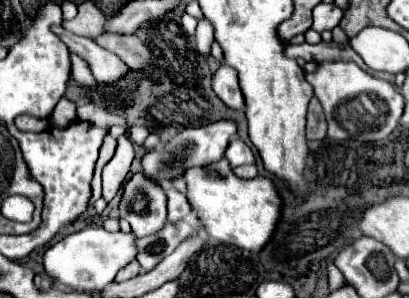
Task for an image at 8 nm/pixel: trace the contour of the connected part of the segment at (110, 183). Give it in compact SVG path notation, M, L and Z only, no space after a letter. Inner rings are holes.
M123 134L117 138L115 156L103 168L103 198L107 202L111 202L113 196L117 194L117 190L121 188L121 184L131 168L131 162L133 162L133 146L131 146L131 140Z

